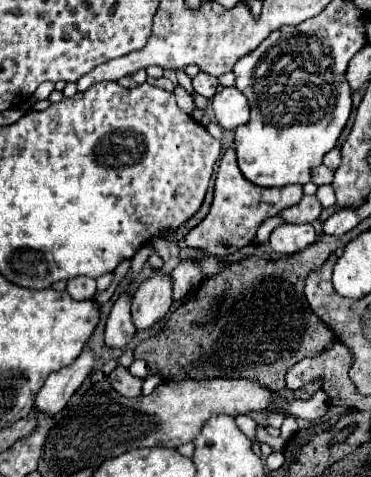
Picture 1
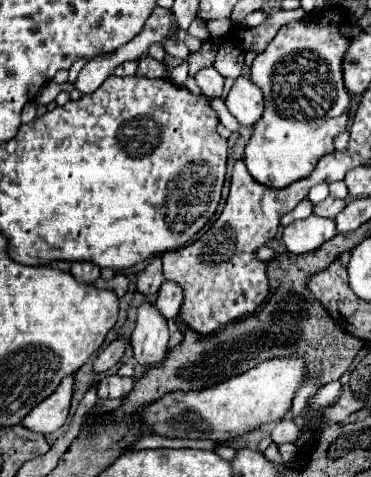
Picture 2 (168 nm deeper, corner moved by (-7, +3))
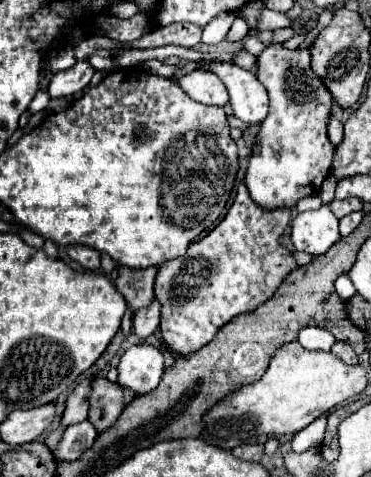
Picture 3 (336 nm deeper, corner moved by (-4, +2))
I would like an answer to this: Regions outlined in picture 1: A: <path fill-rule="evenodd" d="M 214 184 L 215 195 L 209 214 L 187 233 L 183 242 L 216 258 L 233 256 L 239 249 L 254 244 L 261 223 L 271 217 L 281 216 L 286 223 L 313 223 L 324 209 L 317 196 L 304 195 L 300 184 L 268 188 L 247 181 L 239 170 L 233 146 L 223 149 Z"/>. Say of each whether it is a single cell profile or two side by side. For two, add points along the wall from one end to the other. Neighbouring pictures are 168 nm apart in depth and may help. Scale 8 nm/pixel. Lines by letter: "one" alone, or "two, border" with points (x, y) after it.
A: two, border (304, 195), (298, 202), (282, 211), (280, 215)

